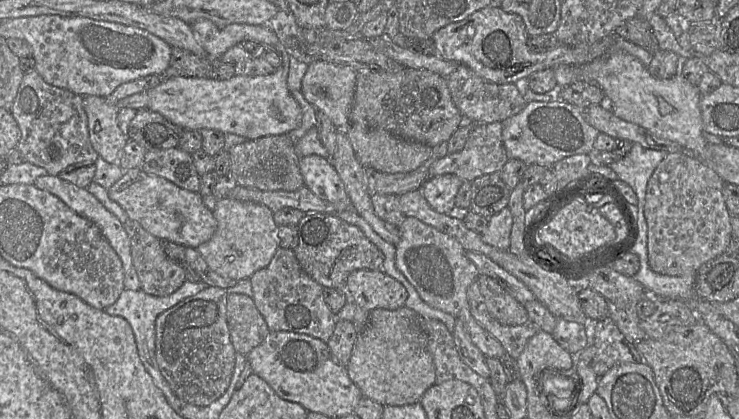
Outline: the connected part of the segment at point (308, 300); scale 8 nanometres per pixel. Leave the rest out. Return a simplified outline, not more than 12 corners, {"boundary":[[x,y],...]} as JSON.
{"boundary":[[279,247],[249,280],[270,332],[327,343],[324,287]]}

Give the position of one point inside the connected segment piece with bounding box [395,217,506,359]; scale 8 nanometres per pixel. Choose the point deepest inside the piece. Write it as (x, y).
(436, 265)

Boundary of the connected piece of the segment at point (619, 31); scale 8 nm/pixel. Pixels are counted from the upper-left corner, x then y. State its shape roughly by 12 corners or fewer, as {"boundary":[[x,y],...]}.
{"boundary":[[649,20],[624,21],[612,36],[653,55],[660,50]]}

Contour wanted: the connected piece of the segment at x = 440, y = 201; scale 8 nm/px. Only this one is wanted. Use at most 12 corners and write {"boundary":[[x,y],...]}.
{"boundary":[[430,177],[420,189],[431,208],[448,214],[462,182]]}

